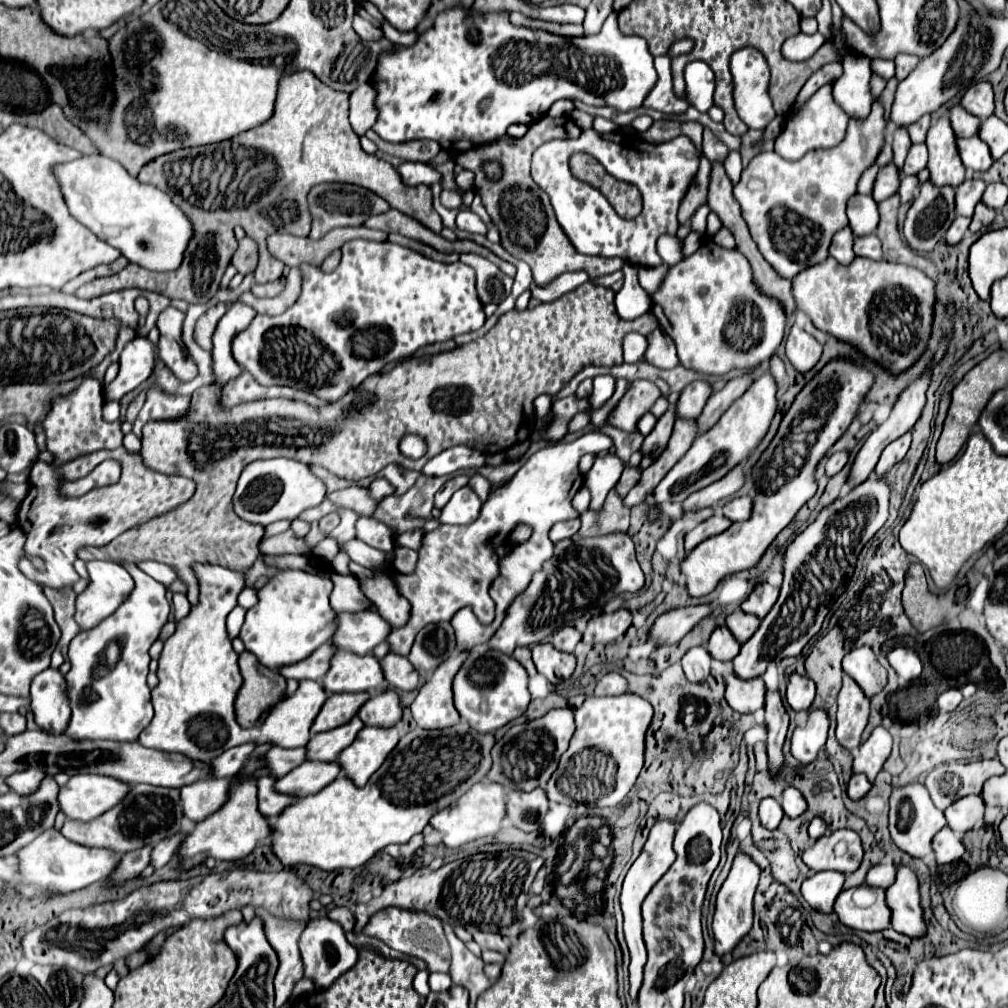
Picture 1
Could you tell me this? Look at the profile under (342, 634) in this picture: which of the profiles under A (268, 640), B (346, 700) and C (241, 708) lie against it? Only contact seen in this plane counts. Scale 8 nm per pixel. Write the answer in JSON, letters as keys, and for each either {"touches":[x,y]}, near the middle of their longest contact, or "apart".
{"A":{"touches":[336,626]},"B":"apart","C":"apart"}

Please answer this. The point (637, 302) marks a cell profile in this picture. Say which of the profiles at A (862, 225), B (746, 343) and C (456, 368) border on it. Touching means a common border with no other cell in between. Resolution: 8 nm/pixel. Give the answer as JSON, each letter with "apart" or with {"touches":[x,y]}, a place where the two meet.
{"A":"apart","B":{"touches":[651,302]},"C":{"touches":[620,316]}}

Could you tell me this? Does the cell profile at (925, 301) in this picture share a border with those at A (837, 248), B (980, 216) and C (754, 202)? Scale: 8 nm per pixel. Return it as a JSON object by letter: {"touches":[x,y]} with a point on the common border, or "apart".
{"A":{"touches":[840,262]},"B":"apart","C":{"touches":[809,267]}}

